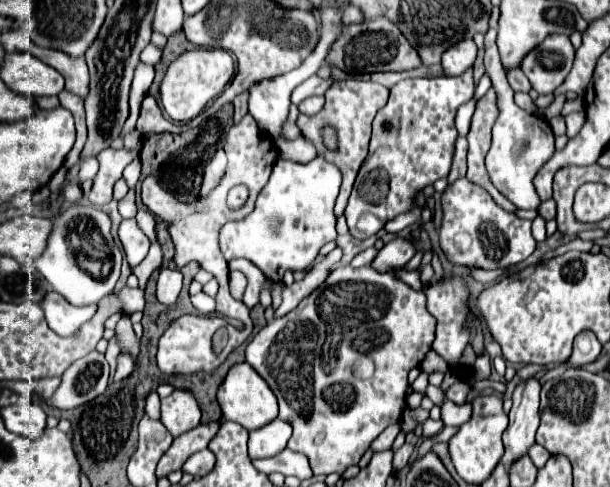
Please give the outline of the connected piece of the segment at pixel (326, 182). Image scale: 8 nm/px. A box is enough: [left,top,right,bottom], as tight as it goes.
[221,157,341,281]

